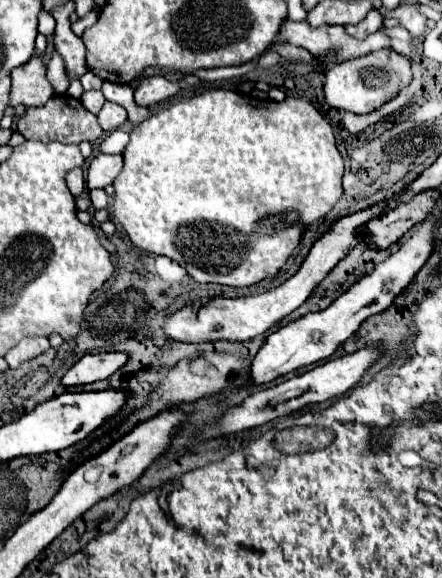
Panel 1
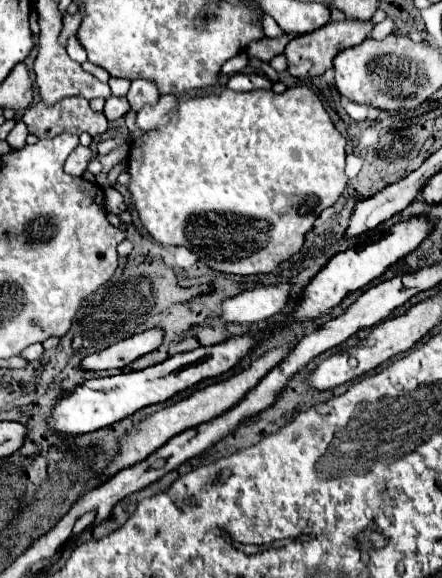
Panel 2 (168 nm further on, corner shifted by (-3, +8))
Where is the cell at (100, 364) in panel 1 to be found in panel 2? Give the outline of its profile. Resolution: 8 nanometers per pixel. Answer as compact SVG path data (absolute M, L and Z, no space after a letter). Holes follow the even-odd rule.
M145 330L141 334L135 334L131 338L125 338L111 348L105 348L103 352L95 352L83 358L81 368L83 370L111 370L111 368L125 368L139 356L153 352L163 342L161 330Z

